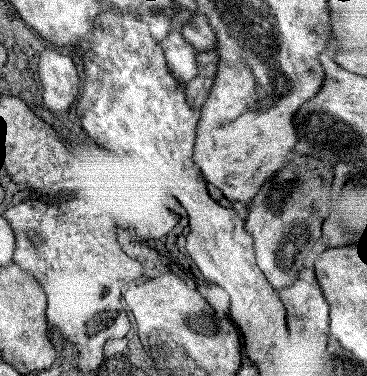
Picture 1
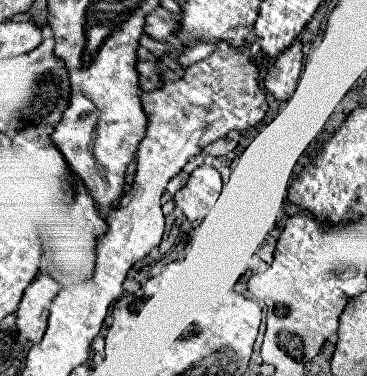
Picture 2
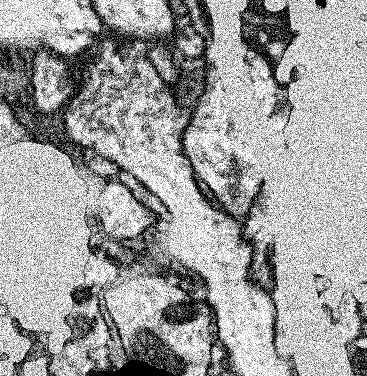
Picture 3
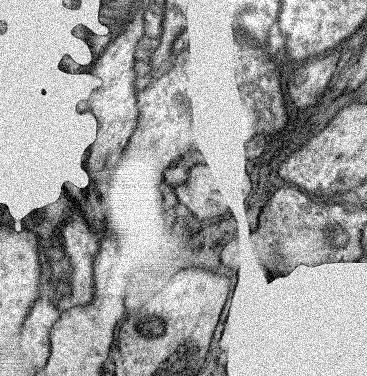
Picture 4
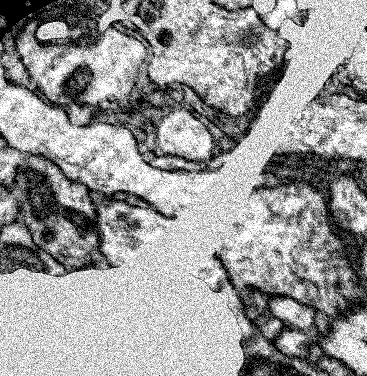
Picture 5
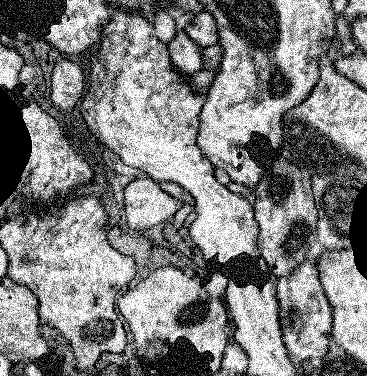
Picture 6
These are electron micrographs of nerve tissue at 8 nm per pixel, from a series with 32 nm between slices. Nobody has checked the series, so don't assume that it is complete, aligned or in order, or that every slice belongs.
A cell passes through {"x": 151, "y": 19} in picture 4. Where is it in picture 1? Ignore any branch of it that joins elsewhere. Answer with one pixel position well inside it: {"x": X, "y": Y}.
{"x": 199, "y": 34}

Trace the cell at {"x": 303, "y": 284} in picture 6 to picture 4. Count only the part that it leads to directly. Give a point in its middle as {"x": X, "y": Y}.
{"x": 34, "y": 334}

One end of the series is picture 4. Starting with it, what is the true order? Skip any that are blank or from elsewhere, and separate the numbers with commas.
4, 2, 3, 5, 1, 6

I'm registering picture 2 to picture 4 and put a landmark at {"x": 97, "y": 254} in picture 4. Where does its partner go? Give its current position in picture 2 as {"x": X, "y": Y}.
{"x": 105, "y": 240}

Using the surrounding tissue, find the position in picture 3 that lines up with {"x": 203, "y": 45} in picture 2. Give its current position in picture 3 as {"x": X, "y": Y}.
{"x": 155, "y": 51}

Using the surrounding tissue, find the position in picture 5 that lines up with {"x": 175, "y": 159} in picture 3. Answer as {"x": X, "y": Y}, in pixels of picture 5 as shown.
{"x": 172, "y": 211}

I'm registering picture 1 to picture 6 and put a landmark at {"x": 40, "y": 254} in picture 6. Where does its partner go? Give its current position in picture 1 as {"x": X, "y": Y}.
{"x": 47, "y": 237}

